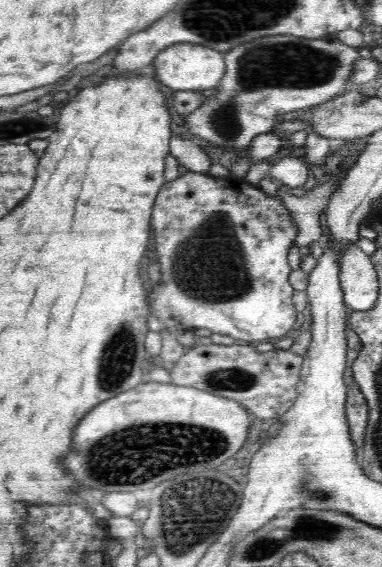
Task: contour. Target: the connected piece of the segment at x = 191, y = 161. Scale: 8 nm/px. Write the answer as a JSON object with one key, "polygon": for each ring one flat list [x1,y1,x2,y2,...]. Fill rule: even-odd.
{"polygon":[[173,133,169,142,169,153,177,159,179,165,186,167,189,171,207,174,212,166,210,156,204,152,199,144,184,139]]}

